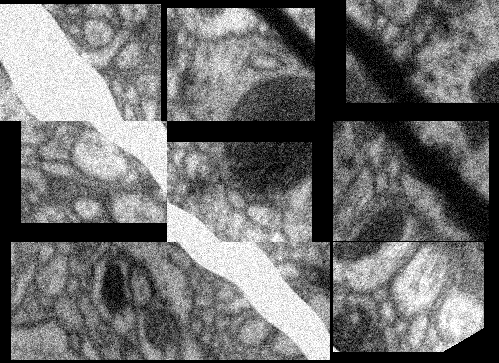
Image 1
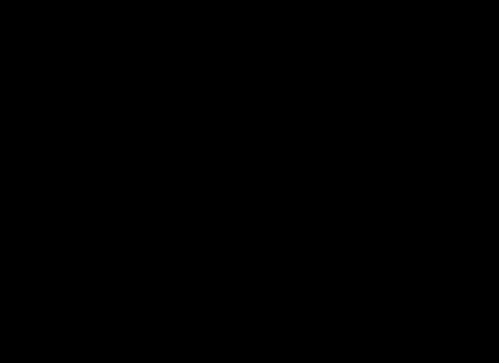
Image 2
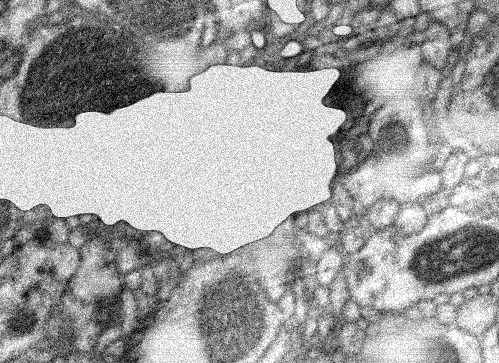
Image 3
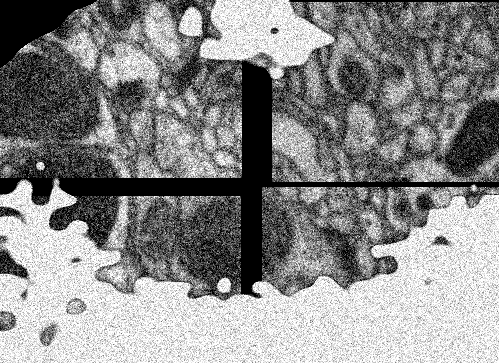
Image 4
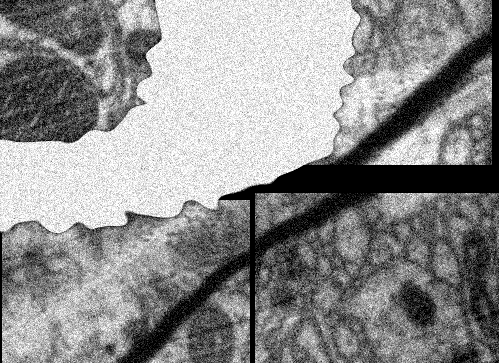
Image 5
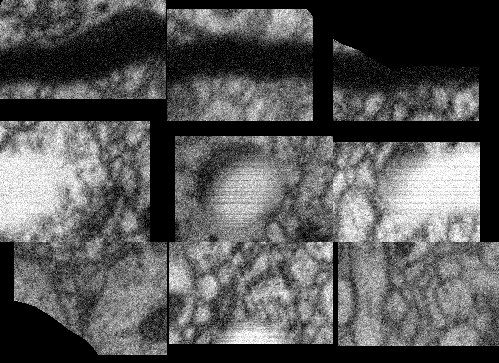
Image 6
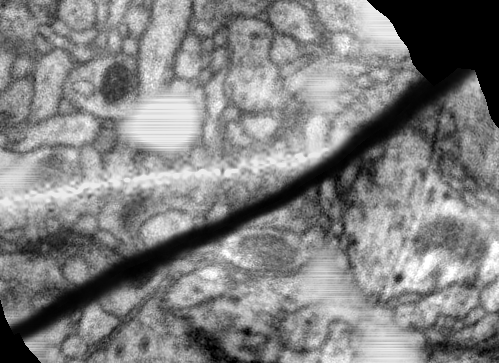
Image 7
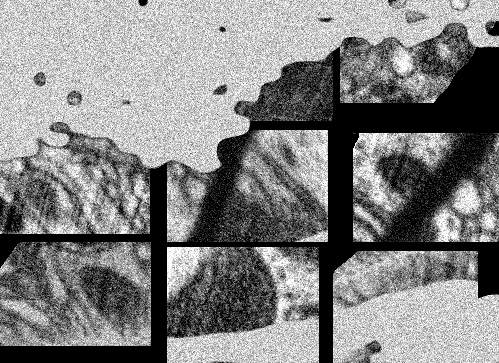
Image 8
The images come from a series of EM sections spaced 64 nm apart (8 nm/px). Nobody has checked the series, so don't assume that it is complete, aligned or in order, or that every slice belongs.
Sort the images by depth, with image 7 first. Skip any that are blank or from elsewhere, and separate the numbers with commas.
7, 6, 1, 5, 8, 4, 3

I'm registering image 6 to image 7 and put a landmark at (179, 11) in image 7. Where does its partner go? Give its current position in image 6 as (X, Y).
(363, 334)

